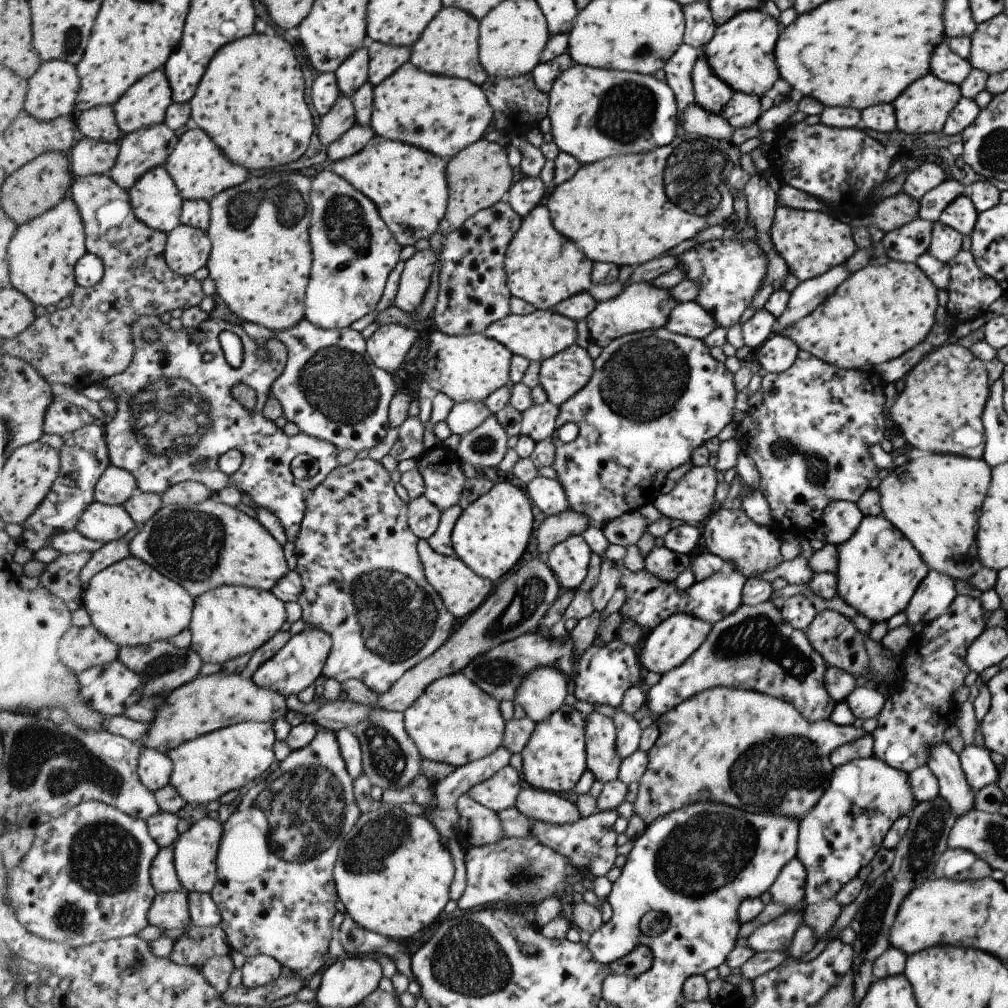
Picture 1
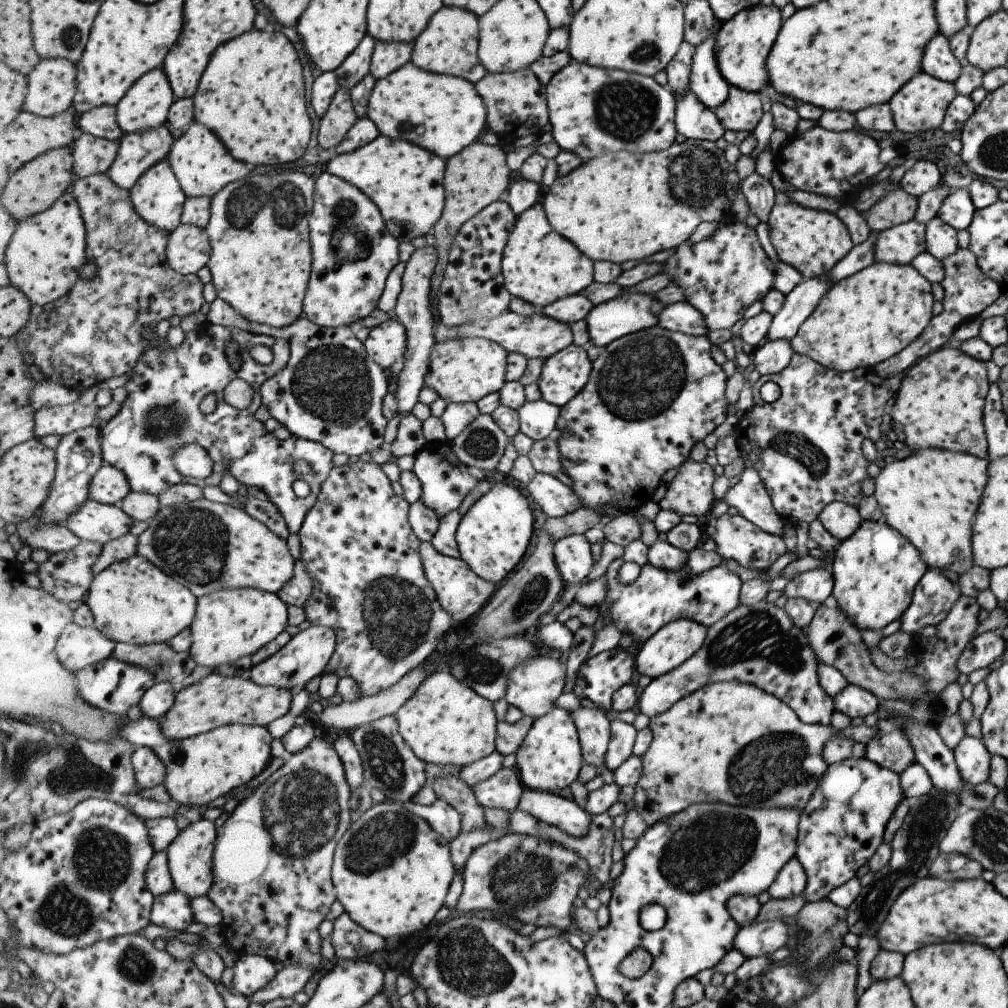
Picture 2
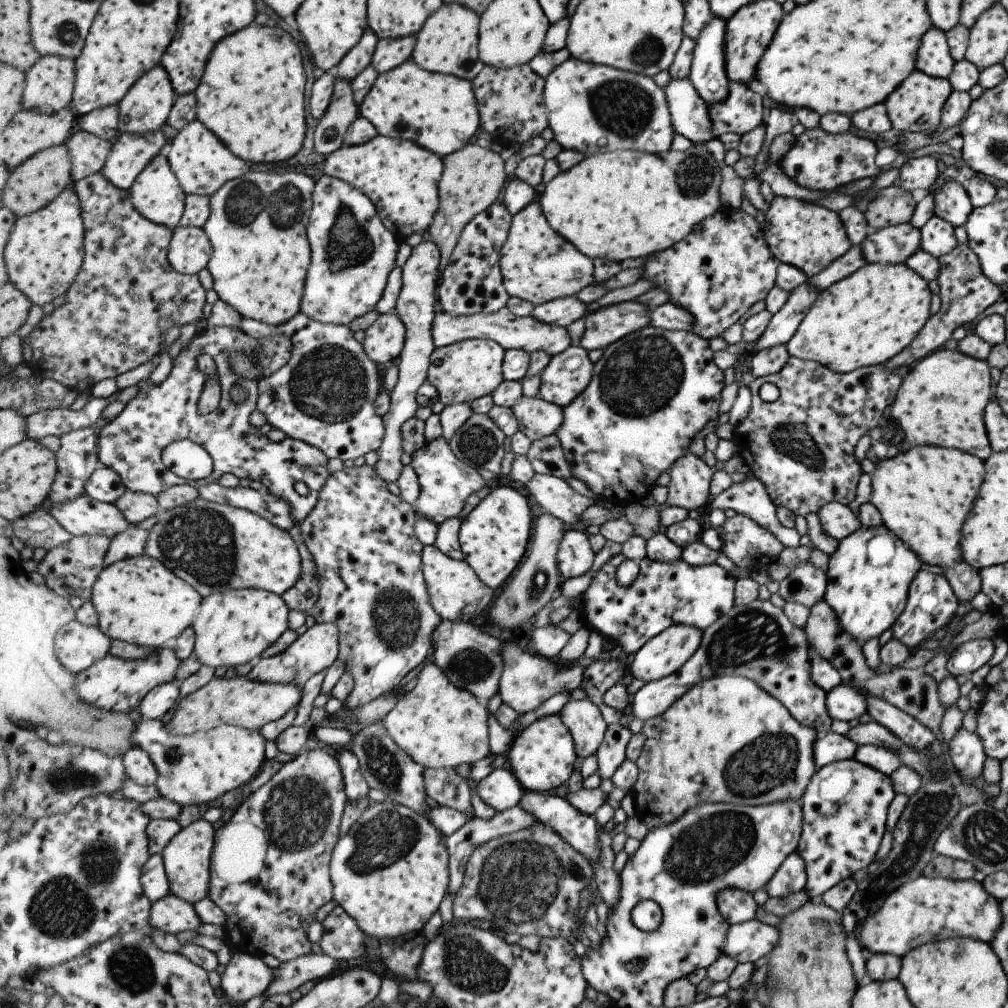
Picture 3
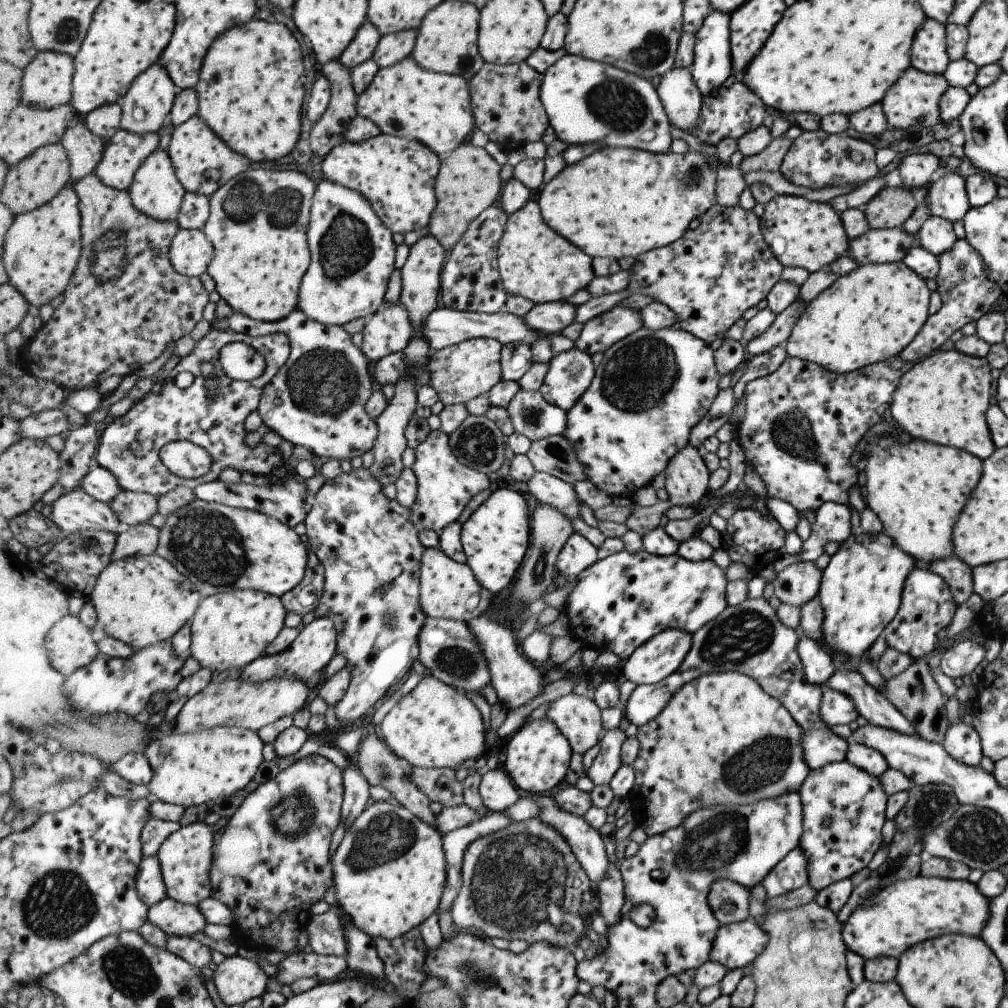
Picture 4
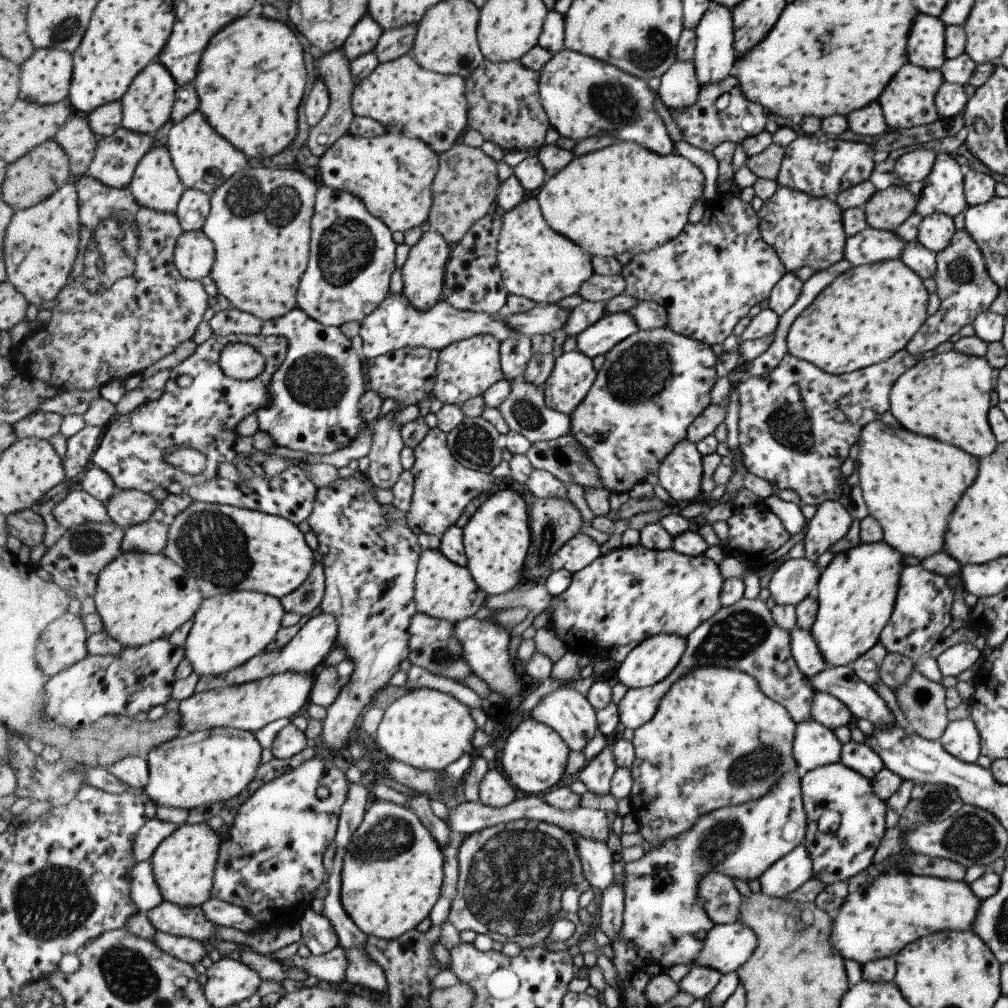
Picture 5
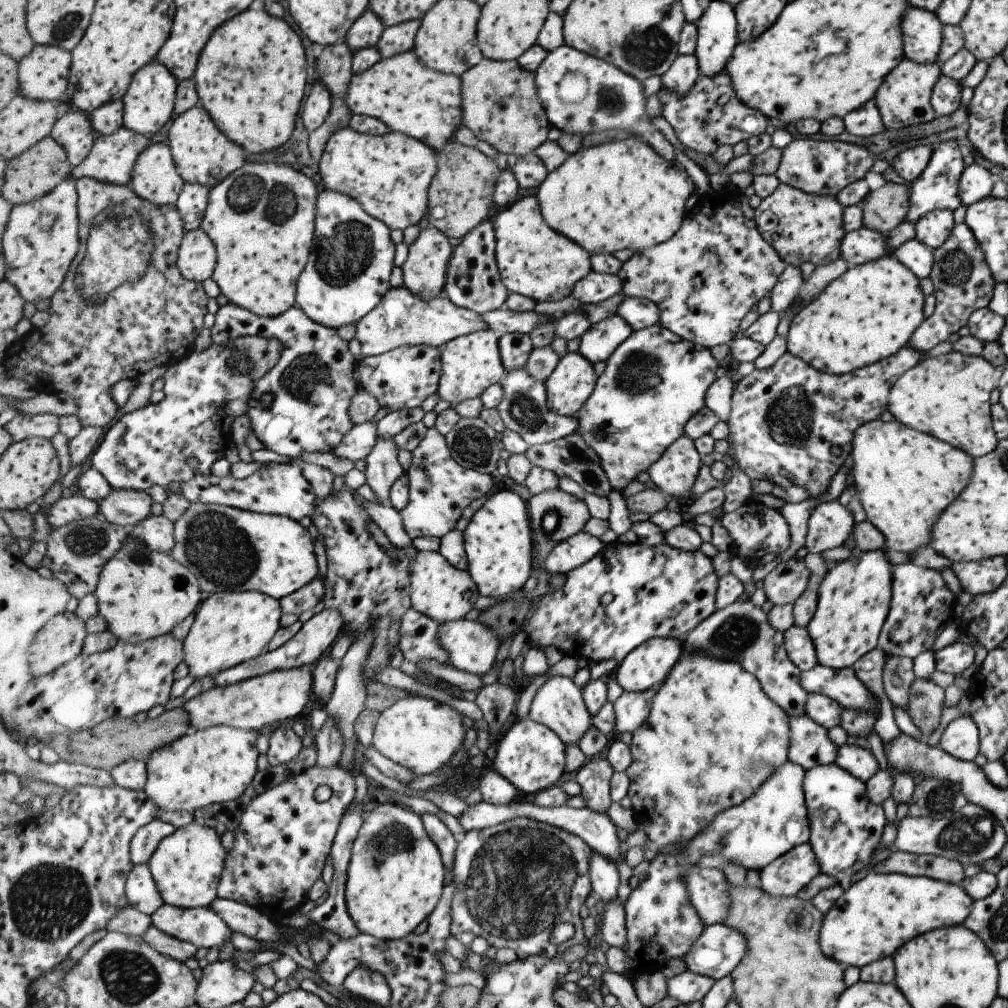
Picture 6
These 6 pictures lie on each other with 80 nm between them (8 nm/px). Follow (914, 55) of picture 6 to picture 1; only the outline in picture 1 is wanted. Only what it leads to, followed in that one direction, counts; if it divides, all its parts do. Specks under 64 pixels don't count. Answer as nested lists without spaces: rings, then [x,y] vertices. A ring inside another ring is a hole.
[[[946,38],[939,43],[930,56],[930,72],[940,81],[959,86],[968,77],[972,66],[968,60],[953,54],[946,43]]]

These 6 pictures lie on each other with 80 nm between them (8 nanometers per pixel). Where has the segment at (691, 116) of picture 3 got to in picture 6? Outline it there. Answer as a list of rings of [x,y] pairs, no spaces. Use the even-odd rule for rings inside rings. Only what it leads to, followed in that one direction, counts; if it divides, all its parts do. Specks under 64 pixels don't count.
[[[679,55],[674,65],[661,77],[661,84],[672,93],[685,97],[702,76],[699,59],[693,55]]]

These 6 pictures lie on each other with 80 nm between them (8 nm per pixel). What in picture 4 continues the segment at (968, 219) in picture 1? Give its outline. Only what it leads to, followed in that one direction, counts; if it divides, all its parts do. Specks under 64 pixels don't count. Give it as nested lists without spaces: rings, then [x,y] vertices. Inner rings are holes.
[[[943,164],[933,181],[926,187],[926,191],[923,202],[931,215],[944,218],[953,224],[960,221],[969,210],[964,180]]]

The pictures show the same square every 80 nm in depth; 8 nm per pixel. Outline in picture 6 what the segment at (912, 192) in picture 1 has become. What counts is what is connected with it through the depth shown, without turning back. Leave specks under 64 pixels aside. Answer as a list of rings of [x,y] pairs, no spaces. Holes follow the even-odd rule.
[[[920,145],[903,150],[893,158],[891,166],[905,182],[913,182],[927,166],[934,148],[934,145]]]

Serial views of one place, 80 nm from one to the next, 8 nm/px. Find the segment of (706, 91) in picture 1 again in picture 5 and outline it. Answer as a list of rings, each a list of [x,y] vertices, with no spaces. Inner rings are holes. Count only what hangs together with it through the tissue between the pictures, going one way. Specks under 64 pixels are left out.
[[[712,2],[710,9],[705,13],[696,28],[696,35],[696,53],[693,61],[699,82],[703,86],[725,81],[727,77],[735,72],[735,66],[739,59],[739,54],[734,45],[736,38],[733,10]]]

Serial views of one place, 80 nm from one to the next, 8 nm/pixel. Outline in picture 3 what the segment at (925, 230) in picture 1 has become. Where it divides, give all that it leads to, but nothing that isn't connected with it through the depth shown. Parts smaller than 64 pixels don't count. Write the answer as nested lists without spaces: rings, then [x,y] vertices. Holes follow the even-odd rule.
[[[899,223],[871,230],[860,247],[867,263],[904,263],[920,248],[920,229],[911,223]]]

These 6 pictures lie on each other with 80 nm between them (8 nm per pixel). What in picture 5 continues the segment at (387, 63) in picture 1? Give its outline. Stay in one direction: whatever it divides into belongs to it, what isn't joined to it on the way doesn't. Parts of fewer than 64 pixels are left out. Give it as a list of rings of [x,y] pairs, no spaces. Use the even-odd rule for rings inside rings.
[[[407,25],[384,31],[375,50],[380,62],[388,63],[406,54],[412,54],[417,31],[418,25]]]

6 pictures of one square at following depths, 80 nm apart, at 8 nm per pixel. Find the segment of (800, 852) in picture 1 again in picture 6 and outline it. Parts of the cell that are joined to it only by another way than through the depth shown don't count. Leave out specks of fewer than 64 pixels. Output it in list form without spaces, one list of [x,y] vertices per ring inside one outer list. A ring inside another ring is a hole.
[[[834,762],[817,765],[805,771],[803,792],[811,822],[807,843],[813,848],[819,873],[833,877],[837,883],[843,878],[849,878],[860,868],[869,868],[871,856],[887,823],[881,805],[873,804],[865,791],[863,781],[839,768]],[[829,808],[838,812],[839,819],[831,829],[823,829],[821,819]]]

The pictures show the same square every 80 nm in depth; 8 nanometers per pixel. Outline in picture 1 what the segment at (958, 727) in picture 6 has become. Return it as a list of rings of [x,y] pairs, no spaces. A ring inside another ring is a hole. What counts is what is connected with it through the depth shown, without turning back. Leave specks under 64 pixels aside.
[[[964,745],[958,759],[967,784],[972,790],[979,790],[998,779],[997,767],[989,759],[983,745]]]

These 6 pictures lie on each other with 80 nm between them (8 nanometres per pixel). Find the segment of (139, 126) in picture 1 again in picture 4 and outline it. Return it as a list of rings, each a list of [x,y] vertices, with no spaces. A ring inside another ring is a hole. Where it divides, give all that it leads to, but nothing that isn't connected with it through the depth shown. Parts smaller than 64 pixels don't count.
[[[155,63],[137,78],[131,85],[130,92],[122,98],[122,128],[140,135],[159,132],[169,120],[179,90],[178,84],[171,78],[170,71],[162,63]]]

